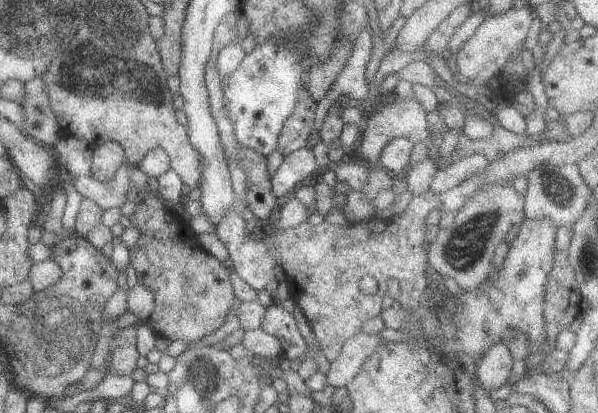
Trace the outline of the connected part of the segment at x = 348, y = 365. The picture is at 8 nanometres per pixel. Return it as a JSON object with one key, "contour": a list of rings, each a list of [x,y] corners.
{"contour":[[[364,332],[355,334],[345,340],[338,356],[330,362],[328,370],[323,374],[325,384],[334,388],[345,387],[346,383],[354,378],[366,357],[376,351],[382,343],[376,334]]]}

